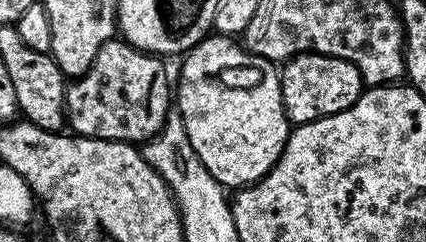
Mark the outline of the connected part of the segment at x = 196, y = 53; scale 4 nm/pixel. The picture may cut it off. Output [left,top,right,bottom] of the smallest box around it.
[176,34,292,190]

